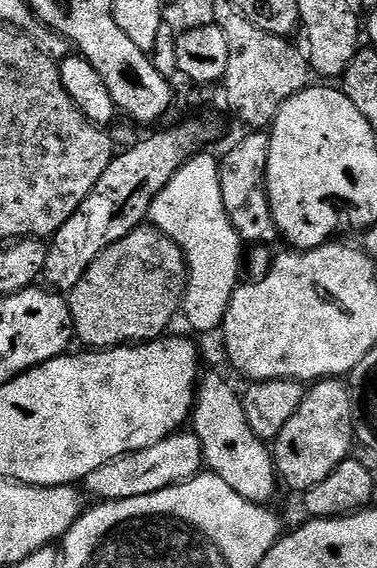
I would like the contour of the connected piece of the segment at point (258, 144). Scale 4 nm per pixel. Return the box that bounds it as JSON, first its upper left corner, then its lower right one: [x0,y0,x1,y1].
[218,130,280,246]

